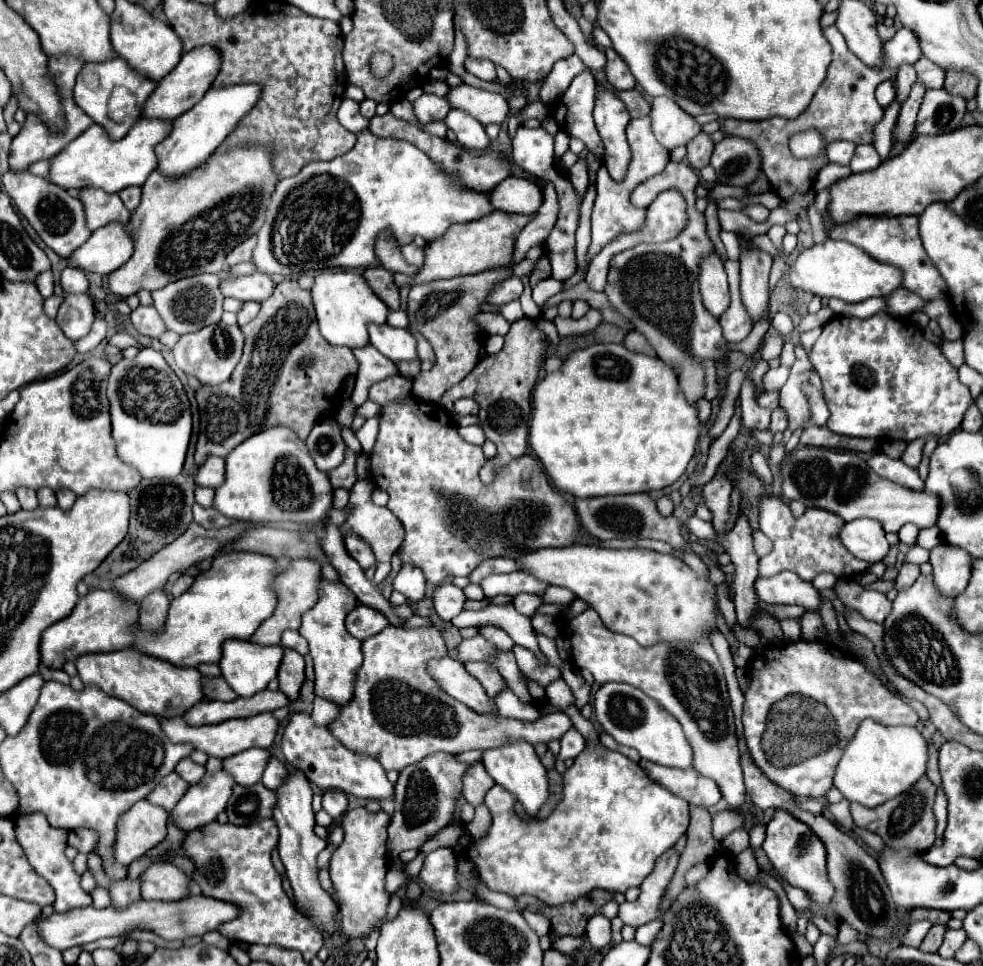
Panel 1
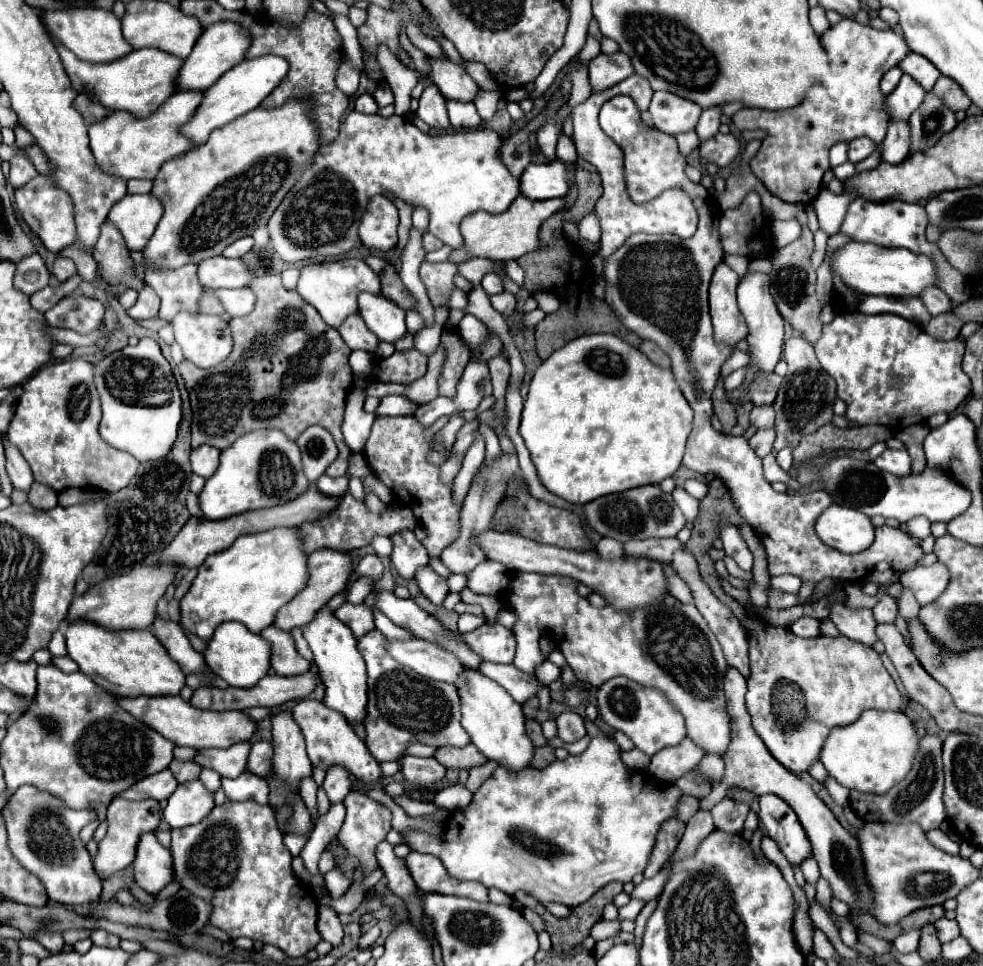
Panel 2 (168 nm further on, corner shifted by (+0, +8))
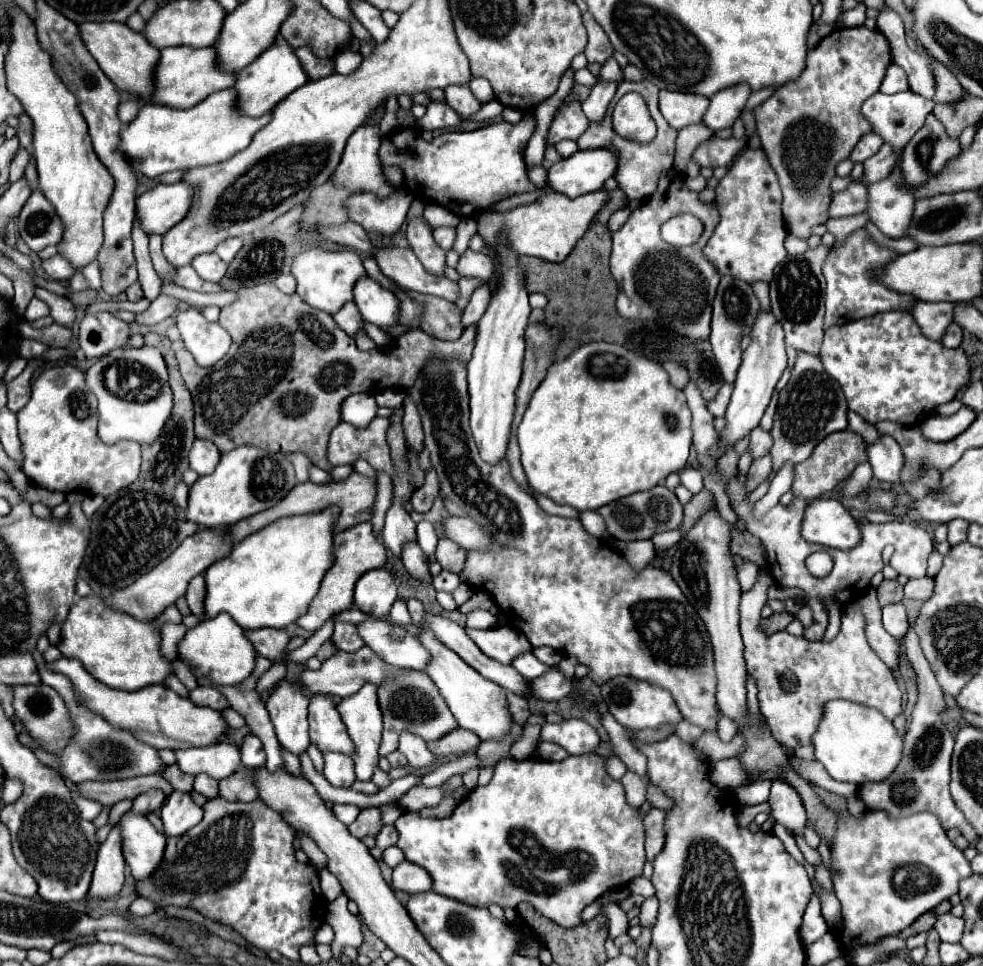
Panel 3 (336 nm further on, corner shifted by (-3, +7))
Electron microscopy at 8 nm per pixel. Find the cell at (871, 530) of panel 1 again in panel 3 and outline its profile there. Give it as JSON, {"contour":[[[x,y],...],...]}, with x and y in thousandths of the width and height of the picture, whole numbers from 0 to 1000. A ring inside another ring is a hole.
{"contour":[[[833,514],[821,523],[817,537],[817,556],[825,562],[849,566],[849,568],[868,568],[876,560],[876,543],[860,523],[851,517]]]}

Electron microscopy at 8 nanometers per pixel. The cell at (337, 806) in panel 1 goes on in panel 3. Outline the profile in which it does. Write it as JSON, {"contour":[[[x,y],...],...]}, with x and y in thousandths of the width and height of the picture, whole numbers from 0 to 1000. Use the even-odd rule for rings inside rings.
{"contour":[[[331,780],[331,806],[339,815],[357,815],[361,808],[361,790],[349,780]]]}

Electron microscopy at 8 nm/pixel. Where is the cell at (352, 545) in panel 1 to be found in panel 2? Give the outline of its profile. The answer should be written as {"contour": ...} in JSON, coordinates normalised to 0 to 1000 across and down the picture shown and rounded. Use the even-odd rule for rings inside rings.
{"contour":[[[376,573],[376,576],[370,576],[364,582],[360,592],[362,592],[364,598],[376,598],[383,605],[391,594],[391,586],[389,586],[389,582],[387,582],[387,578],[383,573]]]}

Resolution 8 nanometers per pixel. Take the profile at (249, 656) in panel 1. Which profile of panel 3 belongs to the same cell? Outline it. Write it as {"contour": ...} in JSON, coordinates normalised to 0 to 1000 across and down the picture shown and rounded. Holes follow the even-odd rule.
{"contour":[[[223,635],[221,639],[204,643],[196,651],[190,651],[188,659],[182,666],[182,680],[190,684],[200,695],[200,699],[213,701],[217,707],[243,709],[259,695],[261,674],[249,659],[249,653],[231,635]]]}

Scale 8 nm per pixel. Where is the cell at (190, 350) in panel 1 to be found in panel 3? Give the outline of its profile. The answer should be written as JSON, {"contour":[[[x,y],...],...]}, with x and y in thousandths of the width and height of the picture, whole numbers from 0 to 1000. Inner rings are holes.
{"contour":[[[198,318],[180,326],[180,341],[188,355],[188,361],[204,380],[219,378],[235,359],[233,345],[223,334],[211,332]]]}

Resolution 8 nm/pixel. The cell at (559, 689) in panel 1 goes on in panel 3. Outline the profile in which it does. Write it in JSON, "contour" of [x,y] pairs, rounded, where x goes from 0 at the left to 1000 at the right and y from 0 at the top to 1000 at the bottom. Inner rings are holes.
{"contour":[[[536,676],[536,678],[528,678],[528,682],[524,682],[524,686],[520,686],[532,701],[536,703],[544,703],[552,697],[556,697],[561,690],[556,690],[554,686],[546,684],[542,676]]]}

